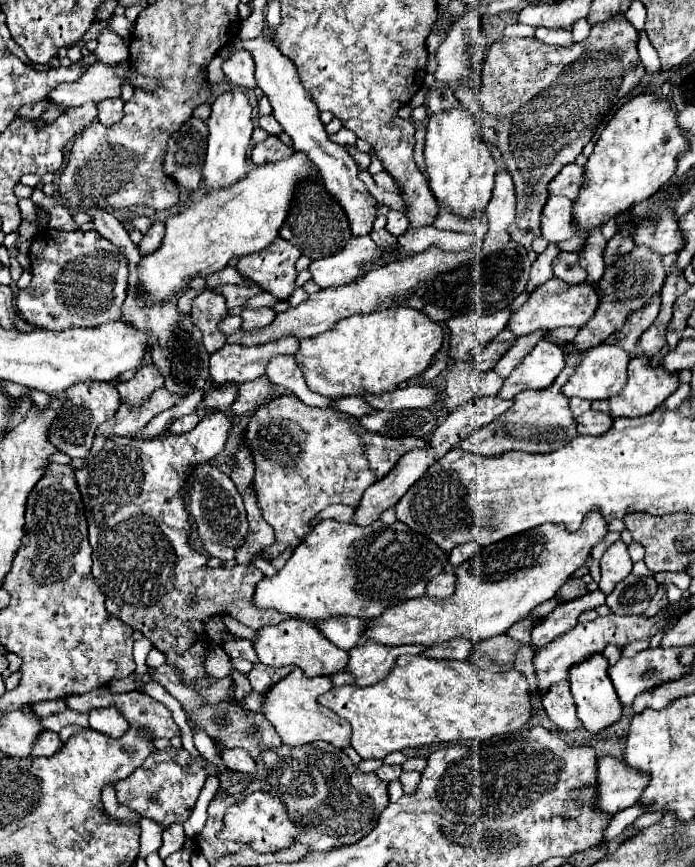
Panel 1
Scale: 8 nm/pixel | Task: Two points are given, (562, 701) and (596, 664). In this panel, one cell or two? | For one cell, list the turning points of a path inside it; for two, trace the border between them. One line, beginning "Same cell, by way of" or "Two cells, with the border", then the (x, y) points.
Two cells, with the border (568, 680), (570, 683), (570, 692), (573, 696), (576, 705), (576, 714), (577, 717), (581, 720), (582, 726)

